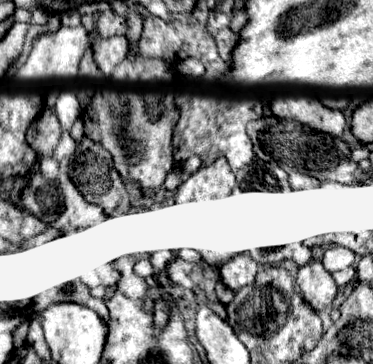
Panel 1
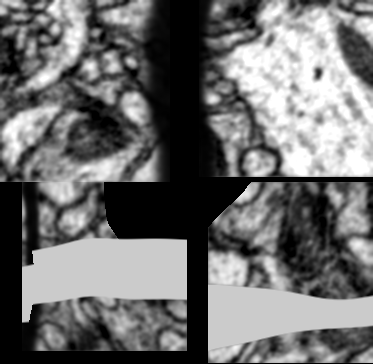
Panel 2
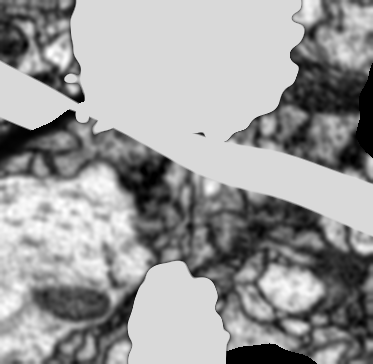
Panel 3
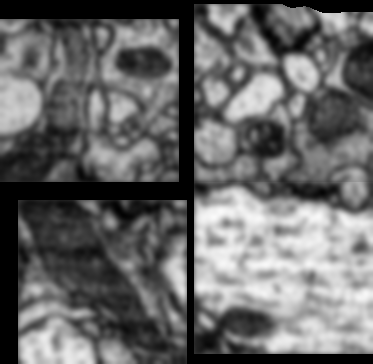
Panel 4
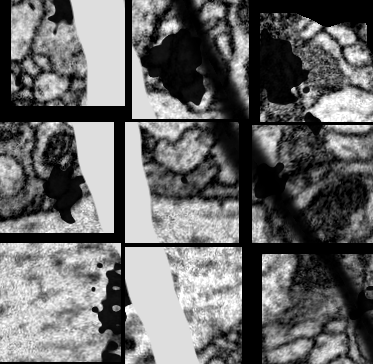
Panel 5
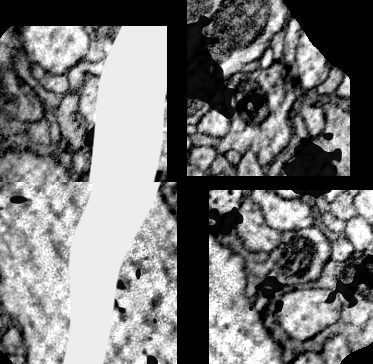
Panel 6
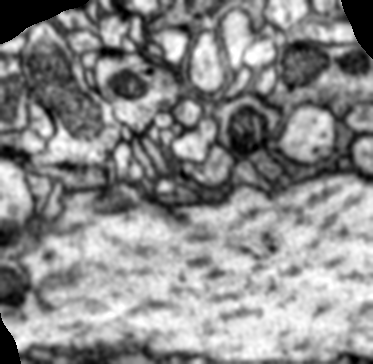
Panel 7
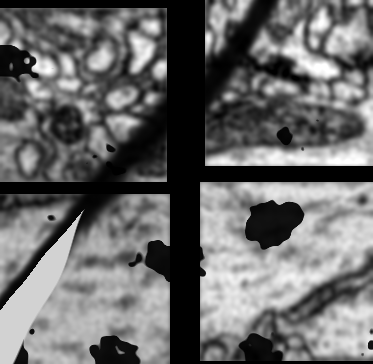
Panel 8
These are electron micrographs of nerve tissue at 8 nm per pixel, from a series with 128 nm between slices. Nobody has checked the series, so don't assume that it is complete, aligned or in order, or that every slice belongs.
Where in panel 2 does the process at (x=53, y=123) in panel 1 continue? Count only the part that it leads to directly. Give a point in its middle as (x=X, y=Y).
(x=355, y=214)

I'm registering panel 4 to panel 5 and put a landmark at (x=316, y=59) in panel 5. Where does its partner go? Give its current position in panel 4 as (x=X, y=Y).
(x=29, y=45)

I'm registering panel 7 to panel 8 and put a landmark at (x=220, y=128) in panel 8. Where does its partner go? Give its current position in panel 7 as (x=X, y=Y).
(x=149, y=200)

